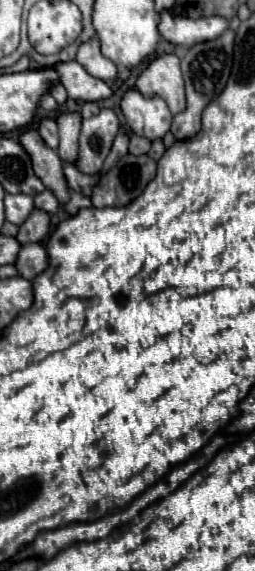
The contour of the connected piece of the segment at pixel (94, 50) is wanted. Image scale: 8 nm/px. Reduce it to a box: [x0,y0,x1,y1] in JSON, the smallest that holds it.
[76,37,116,81]

